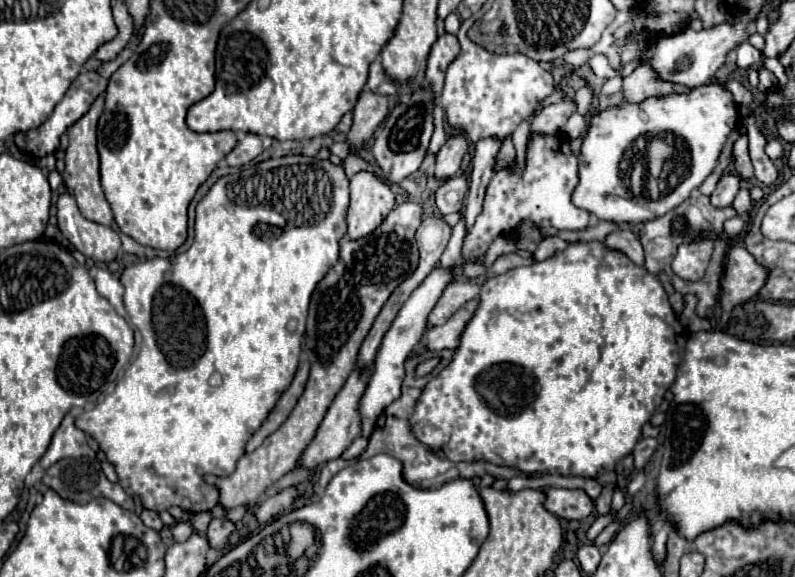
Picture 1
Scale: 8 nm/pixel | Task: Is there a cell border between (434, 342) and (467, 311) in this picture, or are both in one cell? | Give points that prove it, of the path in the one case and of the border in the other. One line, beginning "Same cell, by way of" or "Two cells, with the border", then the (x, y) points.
Same cell, by way of (450, 327)

